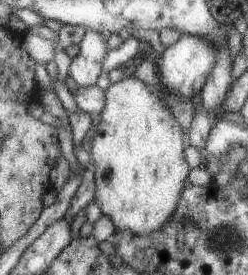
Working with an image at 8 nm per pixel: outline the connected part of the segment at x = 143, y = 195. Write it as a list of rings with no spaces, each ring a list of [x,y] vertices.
[[[127,71],[123,79],[110,84],[103,92],[105,103],[89,153],[94,165],[95,190],[92,201],[98,205],[102,215],[110,219],[115,231],[130,231],[132,235],[160,231],[172,215],[184,191],[184,179],[191,170],[182,156],[187,144],[182,127],[156,89],[137,79],[132,72]]]

